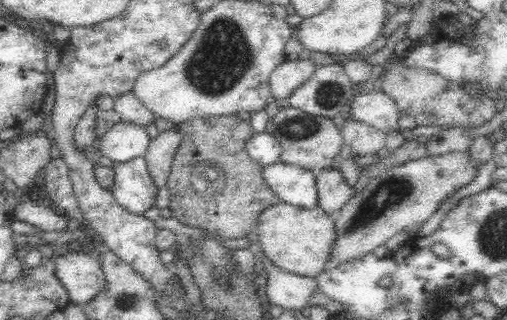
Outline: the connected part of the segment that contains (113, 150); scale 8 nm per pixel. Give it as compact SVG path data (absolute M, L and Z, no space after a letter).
M120 120L96 140L96 152L107 156L115 164L123 164L137 156L144 156L151 140L146 127Z

